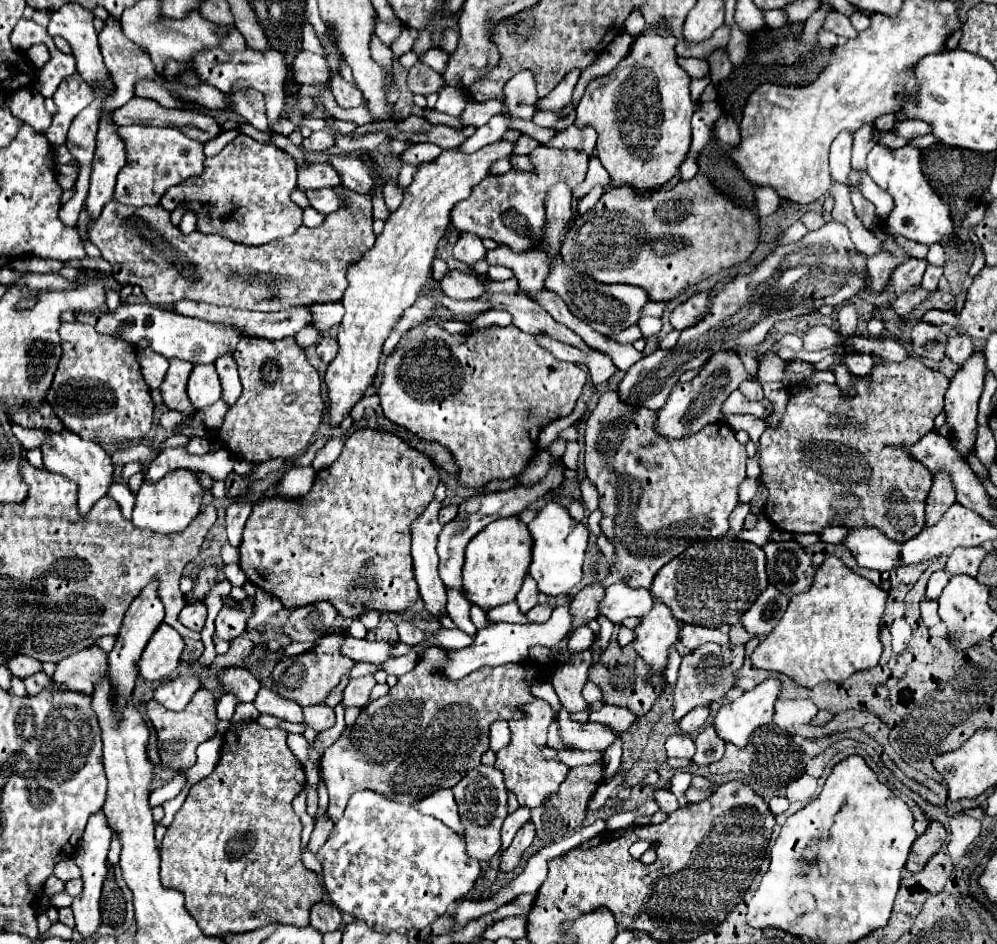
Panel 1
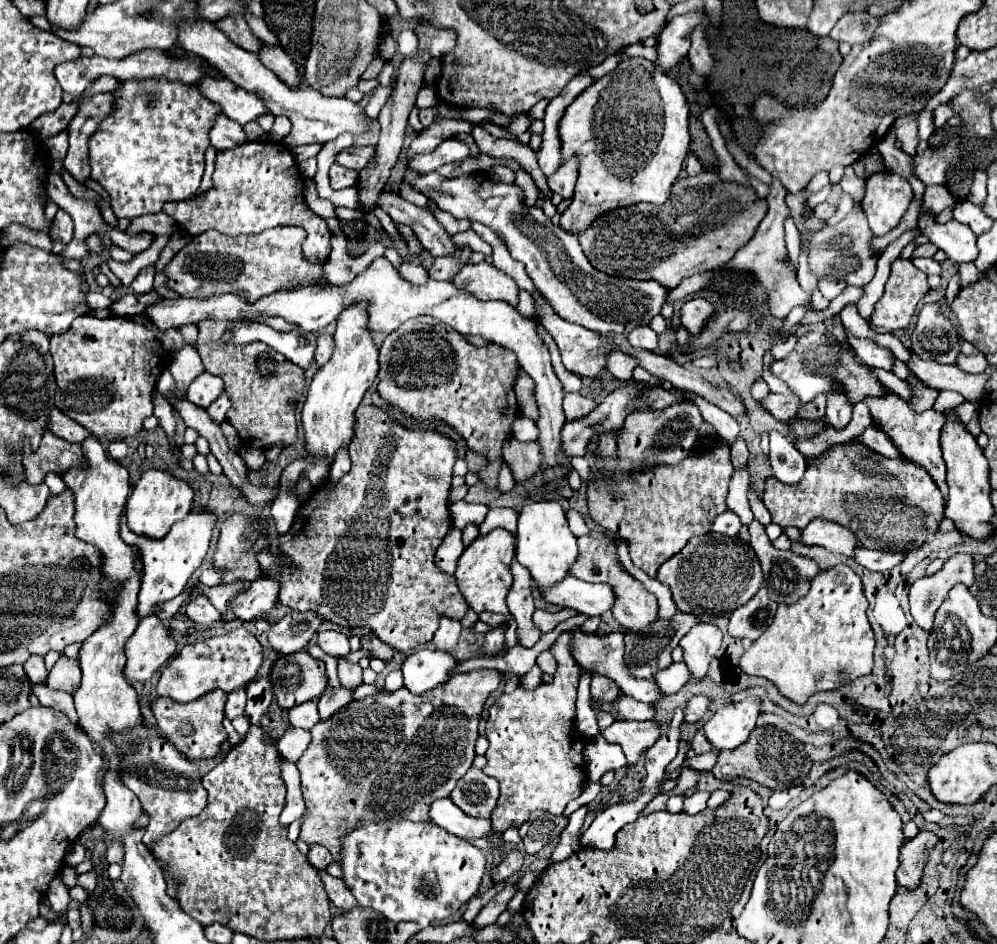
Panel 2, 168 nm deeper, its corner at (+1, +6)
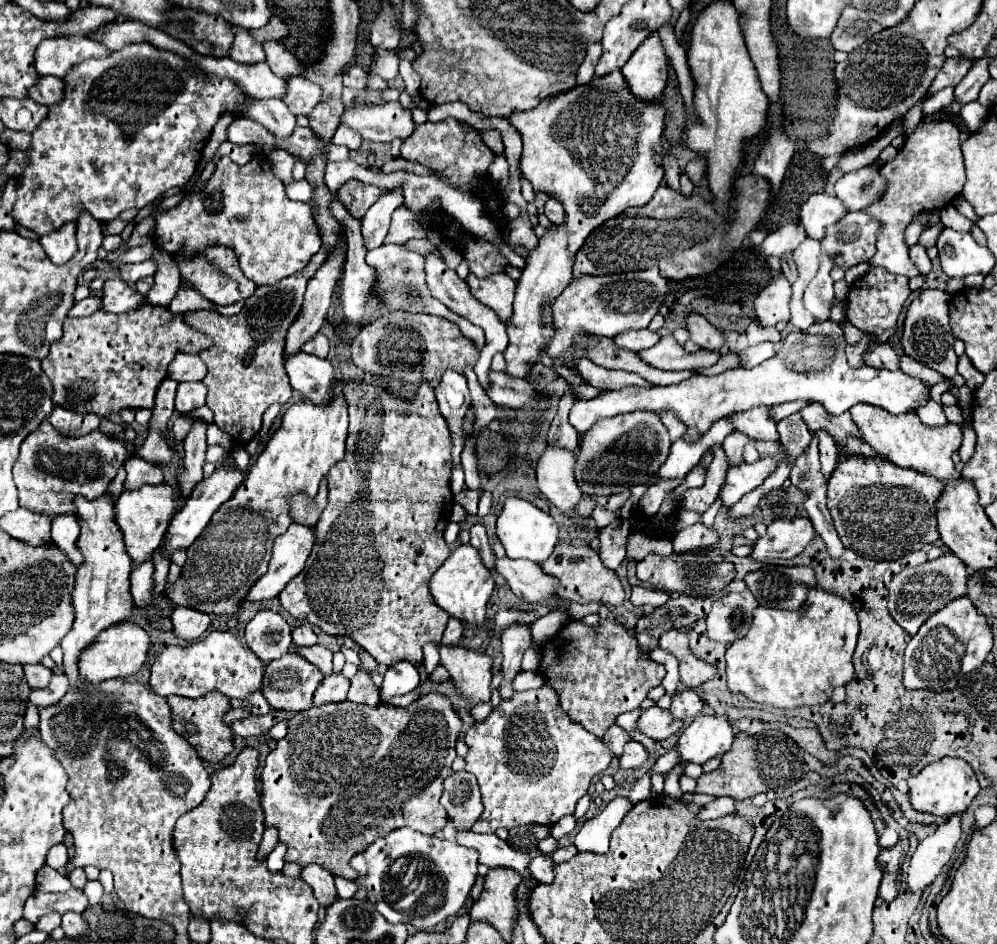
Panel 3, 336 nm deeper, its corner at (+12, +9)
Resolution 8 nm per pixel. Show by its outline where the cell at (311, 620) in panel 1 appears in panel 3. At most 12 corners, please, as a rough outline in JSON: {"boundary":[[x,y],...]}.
{"boundary":[[256,613],[244,639],[264,663],[292,645],[290,625],[280,613]]}

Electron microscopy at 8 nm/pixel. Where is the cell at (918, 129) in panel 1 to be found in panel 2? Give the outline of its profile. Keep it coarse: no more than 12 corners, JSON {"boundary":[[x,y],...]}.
{"boundary":[[947,104],[933,112],[933,126],[941,128],[951,116]]}

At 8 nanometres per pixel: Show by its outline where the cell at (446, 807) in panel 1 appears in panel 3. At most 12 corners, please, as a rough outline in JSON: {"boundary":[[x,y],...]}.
{"boundary":[[456,833],[476,849],[488,869],[506,867],[522,875],[530,855],[512,849],[494,833]]}

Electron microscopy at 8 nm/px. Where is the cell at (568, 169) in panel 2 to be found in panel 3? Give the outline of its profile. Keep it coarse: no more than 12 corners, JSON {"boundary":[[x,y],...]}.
{"boundary":[[550,197],[544,215],[554,225],[564,223],[562,203]]}

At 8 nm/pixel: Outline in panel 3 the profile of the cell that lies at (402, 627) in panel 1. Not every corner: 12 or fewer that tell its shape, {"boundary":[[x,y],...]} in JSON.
{"boundary":[[358,671],[352,677],[348,701],[378,705],[378,687],[370,675]]}

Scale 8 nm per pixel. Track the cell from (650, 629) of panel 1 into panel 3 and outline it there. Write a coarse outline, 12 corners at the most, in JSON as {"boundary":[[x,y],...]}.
{"boundary":[[580,539],[540,563],[556,595],[576,603],[624,601],[624,587]]}

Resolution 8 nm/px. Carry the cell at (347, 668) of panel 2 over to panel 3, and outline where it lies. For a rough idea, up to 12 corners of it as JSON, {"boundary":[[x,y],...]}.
{"boundary":[[322,645],[292,647],[312,665],[332,673],[332,651]]}

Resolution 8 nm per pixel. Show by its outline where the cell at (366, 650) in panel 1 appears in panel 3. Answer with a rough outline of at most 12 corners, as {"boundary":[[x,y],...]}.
{"boundary":[[310,625],[292,629],[292,643],[310,647],[318,641]]}

